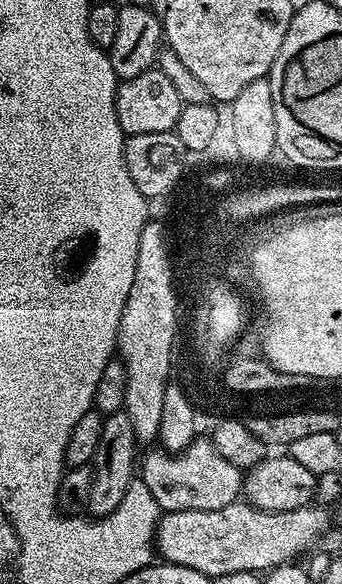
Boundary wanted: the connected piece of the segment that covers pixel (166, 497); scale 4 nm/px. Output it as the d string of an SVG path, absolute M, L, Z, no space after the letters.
M198 437L187 449L178 451L144 452L139 463L139 479L147 485L151 497L167 511L214 511L223 505L238 502L243 495L242 468L231 465L215 449L212 438Z

